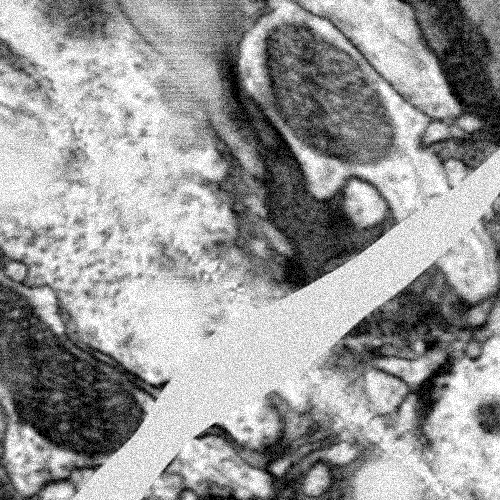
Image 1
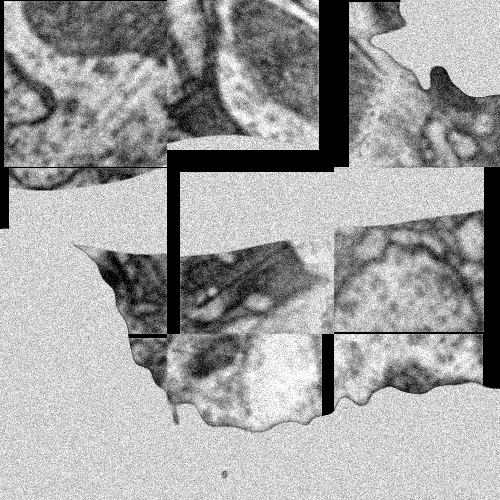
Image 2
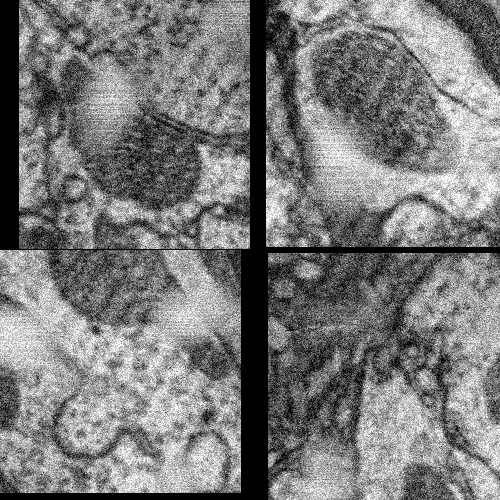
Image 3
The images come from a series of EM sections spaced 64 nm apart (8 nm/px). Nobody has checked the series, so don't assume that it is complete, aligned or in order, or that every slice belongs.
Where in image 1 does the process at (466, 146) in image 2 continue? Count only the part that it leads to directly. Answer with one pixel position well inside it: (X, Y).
(457, 170)

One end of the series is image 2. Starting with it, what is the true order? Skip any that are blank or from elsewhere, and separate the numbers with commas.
2, 3, 1

